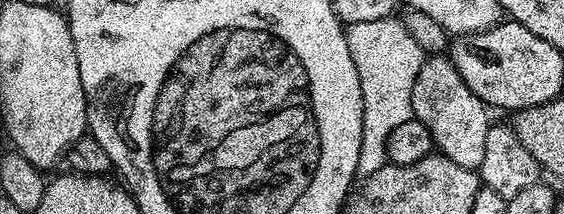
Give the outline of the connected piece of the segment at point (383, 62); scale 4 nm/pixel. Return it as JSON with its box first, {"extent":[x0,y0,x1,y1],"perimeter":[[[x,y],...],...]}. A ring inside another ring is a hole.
{"extent":[346,18,425,177],"perimeter":[[[395,18],[378,20],[377,22],[357,22],[346,25],[347,45],[349,54],[357,66],[357,78],[361,82],[361,94],[363,95],[363,125],[361,126],[361,154],[359,155],[360,177],[372,176],[383,165],[388,163],[387,139],[389,134],[401,122],[409,122],[413,117],[411,114],[411,95],[413,94],[413,82],[421,70],[425,59],[425,51],[418,44],[417,38],[409,34],[409,30]]]}

